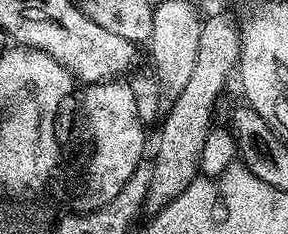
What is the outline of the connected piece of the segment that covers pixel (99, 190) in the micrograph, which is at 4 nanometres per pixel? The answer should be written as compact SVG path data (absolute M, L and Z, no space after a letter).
M129 82L91 83L85 88L84 95L86 108L90 114L90 124L93 124L94 132L97 134L99 157L95 165L96 172L89 179L87 195L80 197L81 212L95 211L108 201L112 201L112 197L116 197L116 193L124 189L128 177L132 177L132 173L136 173L136 169L143 166L142 154L146 151L147 131L137 115L136 98Z

